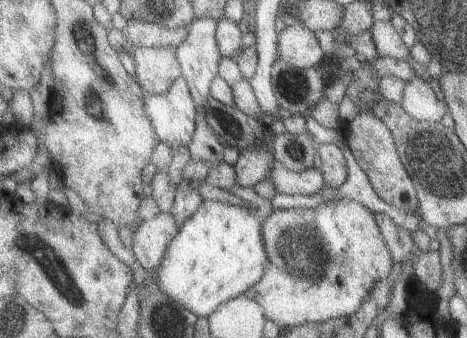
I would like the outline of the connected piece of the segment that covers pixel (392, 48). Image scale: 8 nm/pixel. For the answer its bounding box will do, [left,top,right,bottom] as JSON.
[370,21,412,61]

